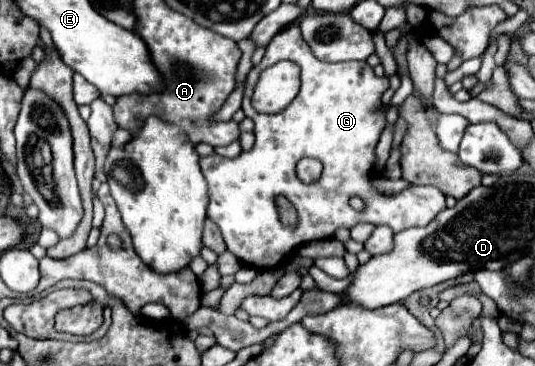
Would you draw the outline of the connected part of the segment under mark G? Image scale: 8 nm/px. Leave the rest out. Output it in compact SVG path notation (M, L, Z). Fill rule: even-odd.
M296 24L286 26L282 32L278 32L272 42L266 48L266 54L258 66L254 66L246 78L246 90L244 90L244 104L242 110L246 116L250 116L256 124L254 134L256 142L252 150L242 152L236 158L218 158L218 154L200 158L200 168L204 178L210 186L210 206L208 206L208 218L220 228L228 250L242 260L246 266L258 268L258 270L272 270L282 268L288 262L288 254L292 254L300 244L308 244L312 240L324 240L332 238L338 228L354 228L358 222L370 222L370 224L386 224L394 232L402 232L406 228L414 226L426 226L434 216L446 208L446 196L434 188L434 186L412 186L398 194L380 194L372 186L370 172L376 162L376 144L380 140L382 130L386 128L386 112L382 110L382 94L388 90L388 77L378 77L374 70L366 62L322 62L314 58L310 46L302 42L302 34ZM280 60L292 60L302 68L302 86L294 102L290 102L282 112L278 114L258 114L252 108L252 92L254 84L258 82L258 76L264 68L280 62ZM304 156L318 158L324 166L322 176L314 184L302 184L296 178L296 162ZM284 196L298 214L298 226L284 226L280 222L276 198ZM350 196L362 196L366 202L366 210L356 212L348 200Z

